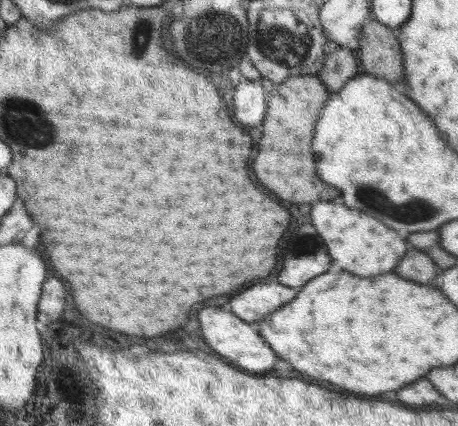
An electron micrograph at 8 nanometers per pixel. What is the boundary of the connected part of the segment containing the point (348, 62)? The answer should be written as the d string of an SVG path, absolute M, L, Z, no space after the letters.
M342 47L328 54L323 67L317 71L317 76L325 84L327 92L334 94L352 77L361 73L357 52L351 48Z

